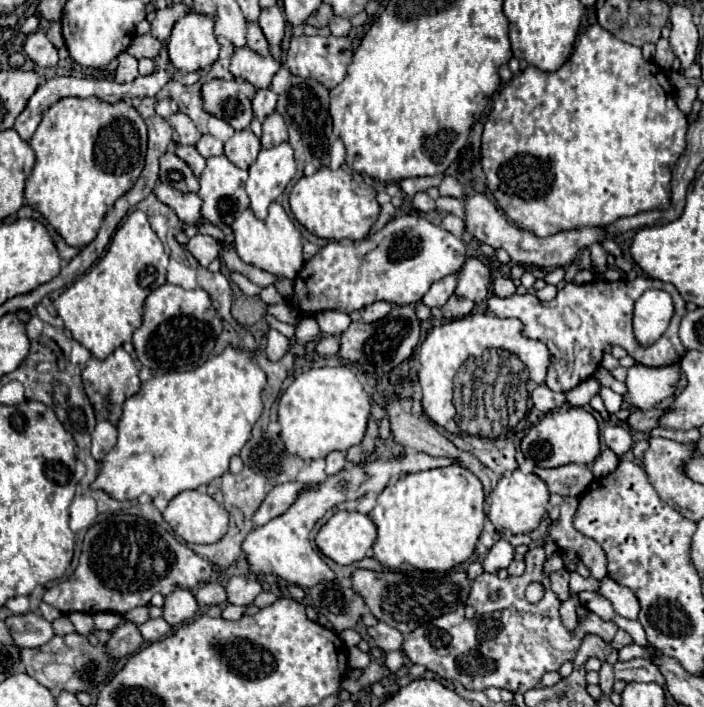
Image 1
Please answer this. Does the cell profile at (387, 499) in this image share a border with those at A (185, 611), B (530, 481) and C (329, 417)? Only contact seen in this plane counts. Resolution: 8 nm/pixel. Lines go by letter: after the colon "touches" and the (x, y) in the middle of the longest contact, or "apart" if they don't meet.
A: apart
B: touches (485, 509)
C: apart

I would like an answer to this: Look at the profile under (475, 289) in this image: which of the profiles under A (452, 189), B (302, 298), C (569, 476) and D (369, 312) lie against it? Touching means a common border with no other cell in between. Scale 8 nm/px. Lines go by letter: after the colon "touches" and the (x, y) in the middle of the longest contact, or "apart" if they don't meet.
A: apart
B: touches (462, 265)
C: apart
D: apart

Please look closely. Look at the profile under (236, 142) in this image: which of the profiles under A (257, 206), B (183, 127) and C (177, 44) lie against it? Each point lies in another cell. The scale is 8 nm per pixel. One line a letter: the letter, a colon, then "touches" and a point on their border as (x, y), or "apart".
A: touches (255, 160)
B: apart
C: apart

